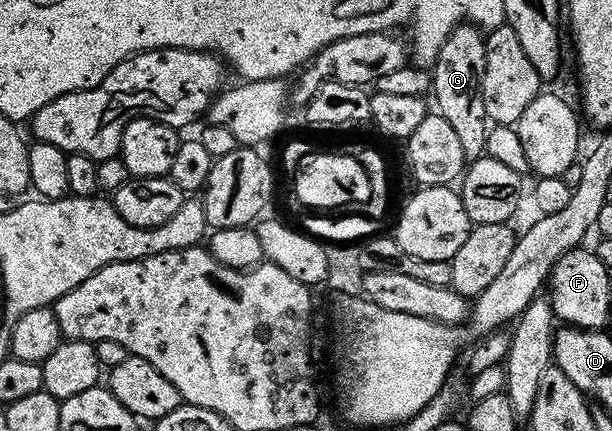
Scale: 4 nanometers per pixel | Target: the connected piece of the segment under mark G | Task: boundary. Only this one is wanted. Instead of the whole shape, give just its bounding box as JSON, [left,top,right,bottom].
[431,23,489,164]

